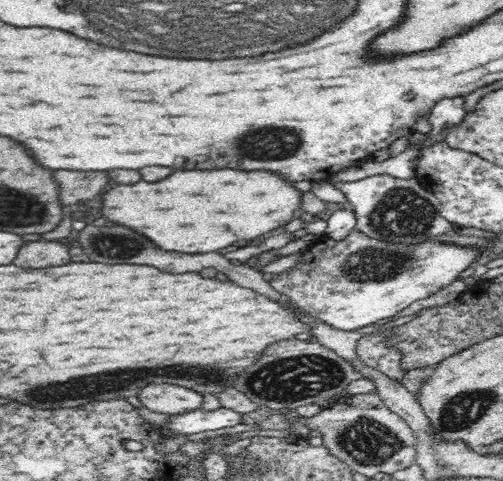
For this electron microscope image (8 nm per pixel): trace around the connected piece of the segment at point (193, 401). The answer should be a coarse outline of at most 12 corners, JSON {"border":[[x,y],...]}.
{"border":[[167,383],[136,397],[149,410],[181,414],[201,408],[202,394]]}

